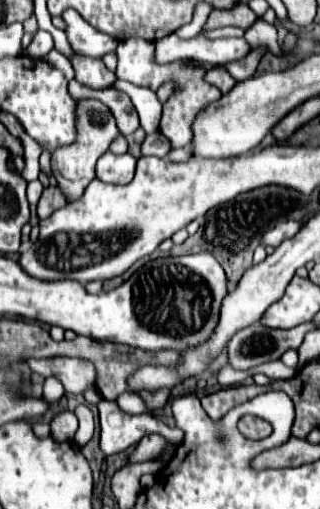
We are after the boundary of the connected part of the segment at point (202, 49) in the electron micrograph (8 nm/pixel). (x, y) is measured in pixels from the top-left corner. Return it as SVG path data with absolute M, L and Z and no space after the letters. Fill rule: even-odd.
M176 33L156 41L156 61L170 63L176 59L194 59L210 65L226 65L250 53L244 39L180 39Z

